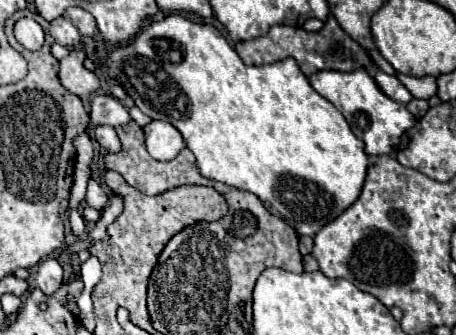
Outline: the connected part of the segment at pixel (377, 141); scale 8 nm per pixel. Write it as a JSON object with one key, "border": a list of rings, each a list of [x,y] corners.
{"border":[[[354,69],[350,73],[342,71],[318,71],[310,77],[312,87],[326,97],[352,125],[352,133],[364,141],[368,155],[390,155],[396,151],[396,143],[400,143],[400,135],[412,127],[416,121],[414,115],[398,101],[390,99],[380,91],[376,81],[368,75],[368,71]]]}

